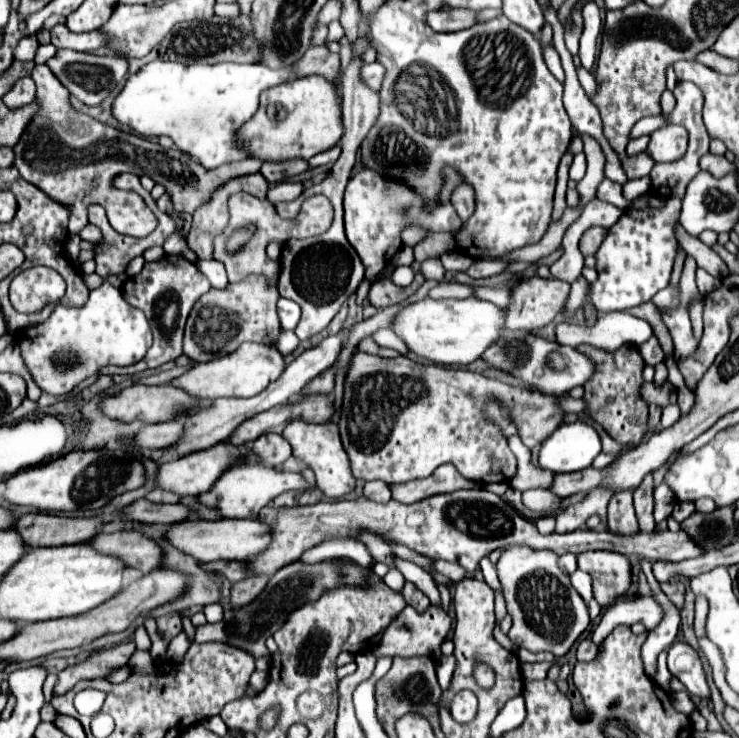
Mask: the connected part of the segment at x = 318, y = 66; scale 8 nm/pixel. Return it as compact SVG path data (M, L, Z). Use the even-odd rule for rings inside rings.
M324 45L322 47L310 47L306 55L294 63L294 77L308 77L308 75L320 75L328 81L332 81L338 73L340 57L336 53L330 53Z

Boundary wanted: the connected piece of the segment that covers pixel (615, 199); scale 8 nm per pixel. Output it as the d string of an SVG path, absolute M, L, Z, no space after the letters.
M604 179L602 181L602 185L598 187L596 197L602 199L602 201L608 201L608 203L620 207L620 209L626 209L628 207L628 203L626 203L626 199L622 195L622 185L616 183L616 181L610 181L610 179Z

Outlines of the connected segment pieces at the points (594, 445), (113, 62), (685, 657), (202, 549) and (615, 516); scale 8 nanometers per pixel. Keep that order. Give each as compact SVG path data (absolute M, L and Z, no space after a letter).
M576 421L558 427L548 439L542 441L540 467L556 473L582 471L592 465L602 451L596 429L588 423Z
M58 49L58 53L46 61L46 65L52 69L52 73L62 81L62 85L78 97L86 105L100 105L108 93L126 77L128 63L124 57L96 57L88 53L78 53L70 49Z
M672 643L672 647L668 649L668 669L686 685L692 695L710 699L710 687L706 681L702 659L698 651L692 649L688 643Z
M186 519L184 523L172 523L172 527L166 529L164 539L176 547L178 551L198 559L198 561L244 561L250 555L256 555L258 551L264 551L270 543L270 529L266 523L258 519L216 519L216 521L204 521L204 519Z
M618 491L612 497L608 505L608 529L622 535L632 535L634 531L640 529L630 491Z

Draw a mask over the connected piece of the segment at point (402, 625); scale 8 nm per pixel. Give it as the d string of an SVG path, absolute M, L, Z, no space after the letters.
M406 605L394 619L392 623L388 625L388 629L384 631L384 639L382 643L372 651L376 659L380 657L394 657L394 655L400 655L400 657L420 657L420 655L428 655L432 659L438 659L440 657L440 645L442 641L446 639L450 631L450 617L448 613L438 607L438 605L430 605L426 611L416 611L414 607Z

